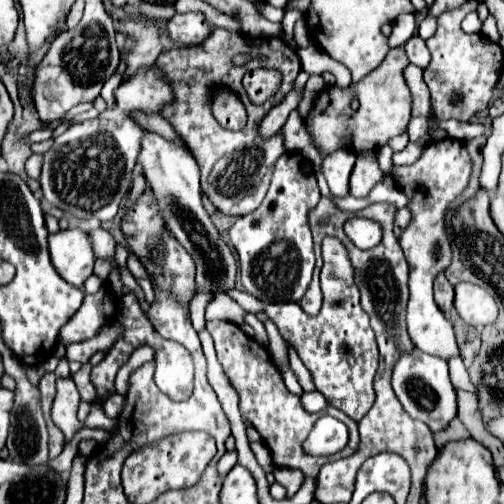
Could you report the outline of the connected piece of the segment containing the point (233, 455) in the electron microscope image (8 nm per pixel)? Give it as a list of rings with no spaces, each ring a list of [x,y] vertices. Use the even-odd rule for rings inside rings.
[[[227,452],[223,458],[219,458],[217,462],[217,472],[221,478],[225,478],[225,474],[237,464],[237,452]]]

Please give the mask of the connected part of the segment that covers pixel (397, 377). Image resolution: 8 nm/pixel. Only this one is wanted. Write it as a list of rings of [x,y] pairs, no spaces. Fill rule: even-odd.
[[[417,348],[409,354],[403,354],[393,370],[393,390],[405,412],[415,420],[425,422],[431,432],[445,430],[449,422],[457,416],[457,396],[449,380],[449,368],[447,362],[439,360],[437,356],[427,356]]]

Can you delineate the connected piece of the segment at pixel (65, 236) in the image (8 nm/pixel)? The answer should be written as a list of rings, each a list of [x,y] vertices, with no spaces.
[[[67,228],[49,234],[49,254],[57,274],[75,288],[81,288],[93,274],[95,254],[87,232],[81,228]]]

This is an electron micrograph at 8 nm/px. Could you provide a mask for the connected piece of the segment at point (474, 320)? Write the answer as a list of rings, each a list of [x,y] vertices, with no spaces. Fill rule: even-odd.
[[[459,282],[455,286],[455,310],[467,324],[477,328],[493,324],[497,318],[497,304],[493,296],[469,282]]]

